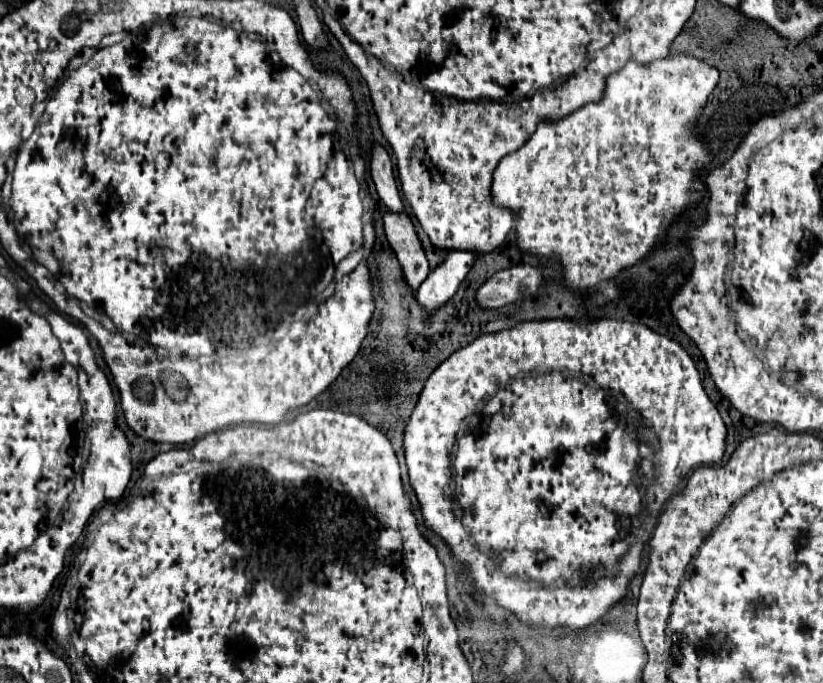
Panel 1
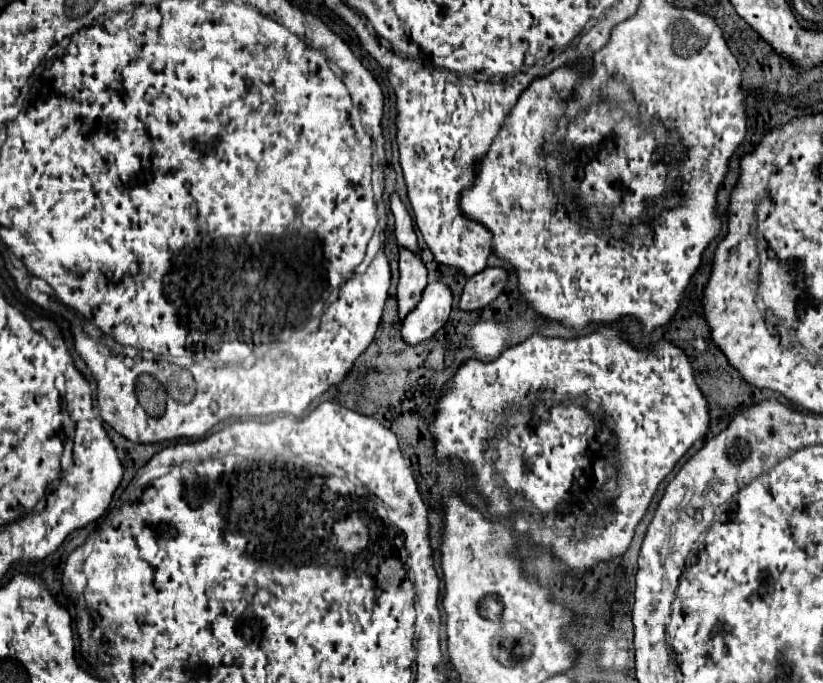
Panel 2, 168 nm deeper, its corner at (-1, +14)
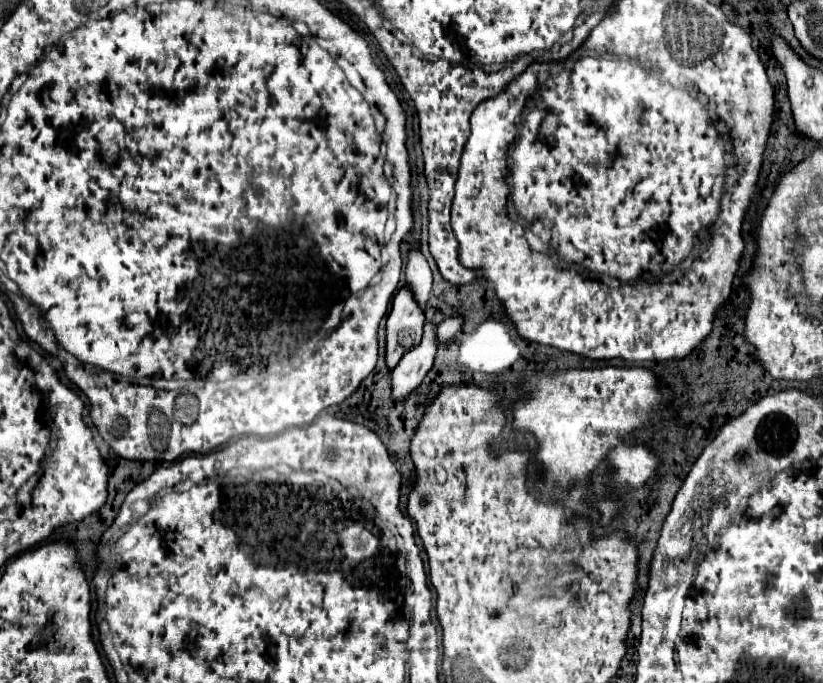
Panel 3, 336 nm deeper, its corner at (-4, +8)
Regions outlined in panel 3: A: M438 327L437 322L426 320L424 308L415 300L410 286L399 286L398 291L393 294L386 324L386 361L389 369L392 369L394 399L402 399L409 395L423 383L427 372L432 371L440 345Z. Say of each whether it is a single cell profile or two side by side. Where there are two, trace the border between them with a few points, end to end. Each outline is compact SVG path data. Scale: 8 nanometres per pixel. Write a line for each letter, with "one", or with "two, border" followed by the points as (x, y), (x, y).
A: two, border (425, 319), (419, 343), (411, 347), (392, 369)

